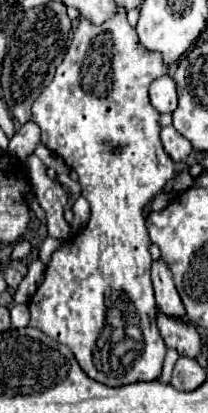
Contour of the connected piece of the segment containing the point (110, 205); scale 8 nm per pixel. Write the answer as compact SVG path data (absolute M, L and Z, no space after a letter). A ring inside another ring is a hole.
M114 16L102 26L80 18L54 80L32 104L32 120L42 130L42 144L64 158L78 174L82 196L88 200L92 214L86 227L52 254L44 280L28 302L30 324L60 344L66 344L80 368L106 386L156 380L166 354L164 340L156 330L158 308L150 280L150 238L142 216L142 208L174 178L174 162L160 142L160 114L148 98L148 86L164 74L168 74L168 64L160 54L140 46L136 30L128 24L126 16ZM92 94L96 94L96 104L92 104Z

